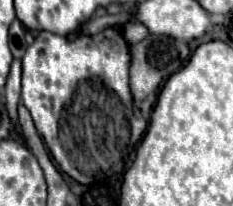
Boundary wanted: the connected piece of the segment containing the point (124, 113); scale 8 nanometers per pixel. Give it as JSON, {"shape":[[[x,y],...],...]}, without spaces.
{"shape":[[[109,28],[97,36],[81,34],[75,42],[69,42],[65,36],[39,32],[21,62],[21,102],[31,112],[39,136],[51,150],[59,168],[79,184],[101,182],[111,174],[121,172],[147,128],[147,120],[139,110],[135,110],[129,90],[131,54],[123,34],[117,28]]]}

